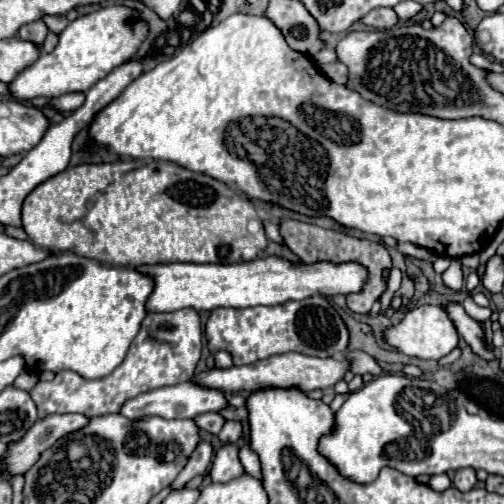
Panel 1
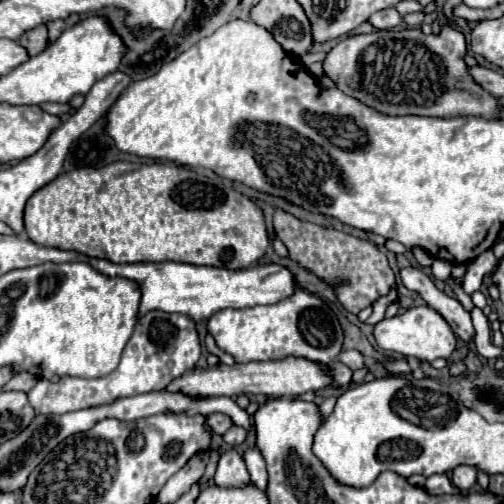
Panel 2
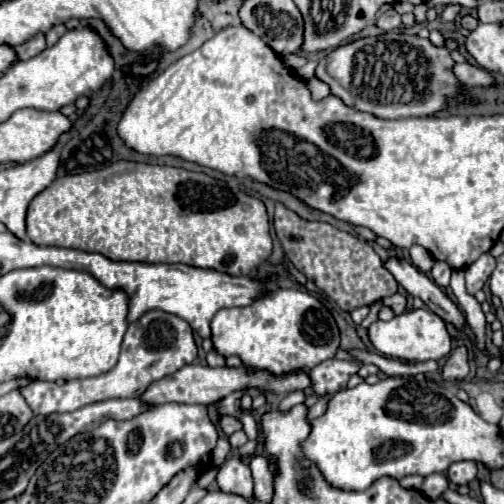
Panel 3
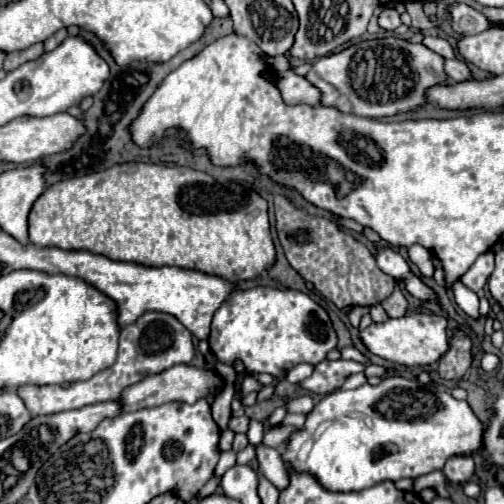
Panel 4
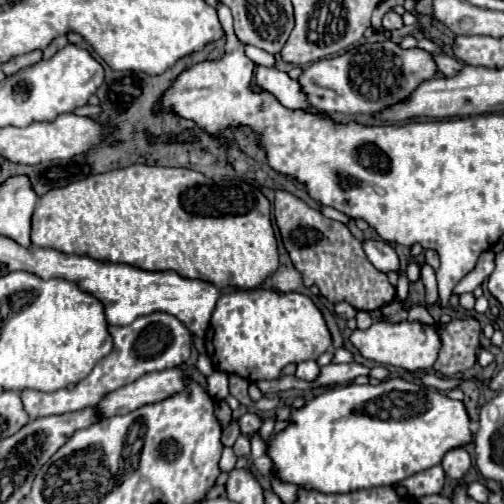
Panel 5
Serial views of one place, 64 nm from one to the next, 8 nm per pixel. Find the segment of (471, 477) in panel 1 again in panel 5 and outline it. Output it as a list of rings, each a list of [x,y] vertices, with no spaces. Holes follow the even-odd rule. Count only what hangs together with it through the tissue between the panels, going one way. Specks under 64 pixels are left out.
[[[460,446],[460,448],[452,448],[452,450],[448,450],[448,452],[444,454],[440,466],[444,468],[444,472],[446,472],[450,478],[460,480],[460,478],[468,472],[468,468],[472,466],[472,460],[470,460],[468,452]]]

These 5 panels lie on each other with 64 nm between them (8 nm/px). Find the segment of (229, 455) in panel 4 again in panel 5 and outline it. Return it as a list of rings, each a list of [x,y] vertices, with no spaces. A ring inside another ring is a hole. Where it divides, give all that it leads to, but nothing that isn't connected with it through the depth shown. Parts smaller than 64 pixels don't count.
[[[225,447],[219,462],[219,468],[222,472],[229,472],[235,467],[236,461],[237,457],[232,447]]]

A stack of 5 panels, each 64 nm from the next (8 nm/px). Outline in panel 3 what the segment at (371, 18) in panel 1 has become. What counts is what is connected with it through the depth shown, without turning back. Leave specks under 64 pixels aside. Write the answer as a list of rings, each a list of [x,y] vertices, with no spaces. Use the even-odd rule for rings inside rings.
[[[388,8],[380,14],[380,18],[376,20],[376,26],[382,28],[384,32],[390,32],[390,30],[396,30],[400,26],[400,14],[394,10],[394,8]]]

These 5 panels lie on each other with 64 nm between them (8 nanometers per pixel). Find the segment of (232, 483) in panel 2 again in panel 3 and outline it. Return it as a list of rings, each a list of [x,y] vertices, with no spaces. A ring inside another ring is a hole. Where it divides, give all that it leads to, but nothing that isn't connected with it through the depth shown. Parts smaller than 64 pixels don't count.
[[[228,456],[226,462],[222,464],[218,478],[218,486],[222,492],[228,494],[238,494],[246,498],[248,502],[254,500],[254,480],[252,480],[252,470],[246,462],[238,460],[236,456]]]

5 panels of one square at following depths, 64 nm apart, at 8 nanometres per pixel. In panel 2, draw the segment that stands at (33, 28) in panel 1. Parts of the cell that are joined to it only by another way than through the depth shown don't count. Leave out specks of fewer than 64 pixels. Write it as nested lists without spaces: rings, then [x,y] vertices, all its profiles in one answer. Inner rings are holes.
[[[40,26],[40,28],[34,28],[32,32],[26,32],[26,34],[20,38],[20,46],[26,48],[28,56],[40,54],[40,52],[48,46],[48,32],[46,32],[46,26]]]

